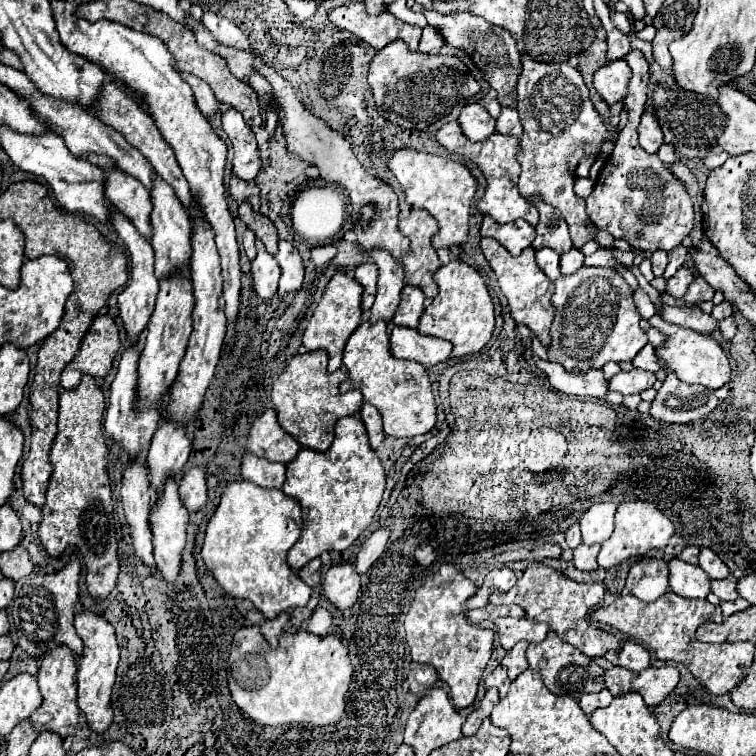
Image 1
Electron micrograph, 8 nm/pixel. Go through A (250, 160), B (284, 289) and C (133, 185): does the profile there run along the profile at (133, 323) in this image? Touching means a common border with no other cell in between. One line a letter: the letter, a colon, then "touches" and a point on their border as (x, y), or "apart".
A: apart
B: apart
C: touches (131, 221)

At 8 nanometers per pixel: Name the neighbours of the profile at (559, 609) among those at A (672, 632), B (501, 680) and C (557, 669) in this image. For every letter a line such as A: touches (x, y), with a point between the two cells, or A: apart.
A: touches (593, 609)
B: apart
C: touches (571, 644)

